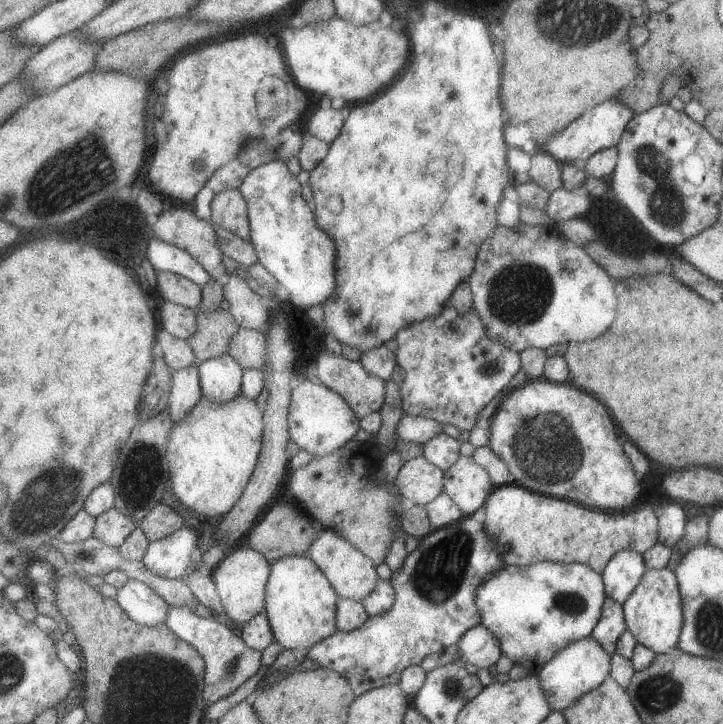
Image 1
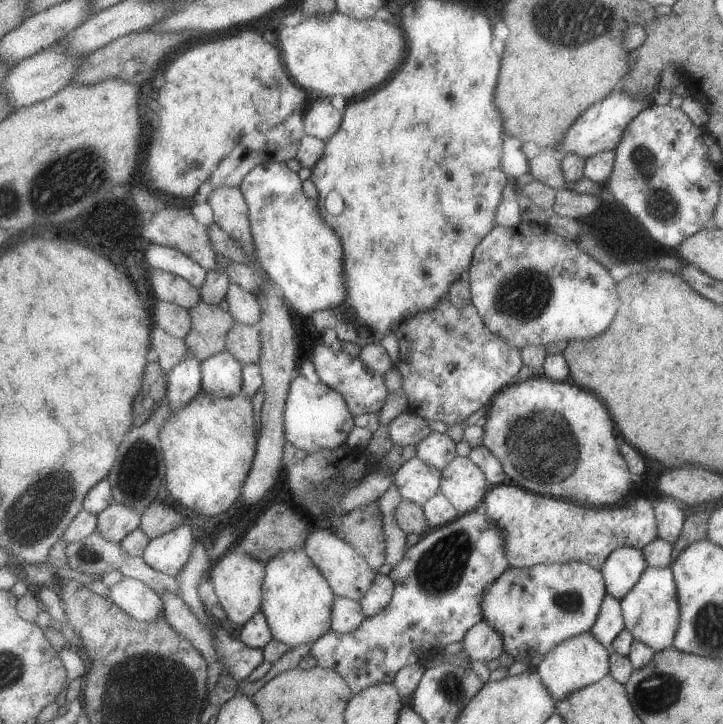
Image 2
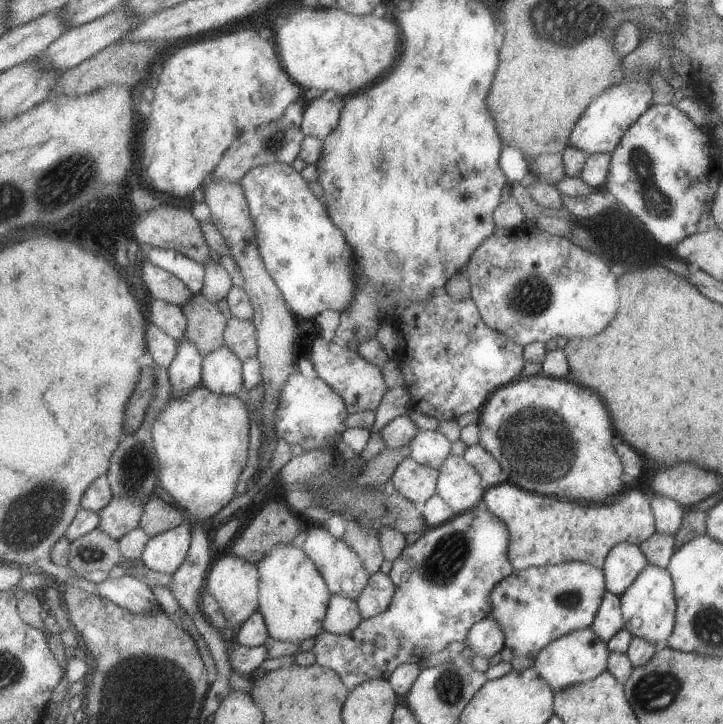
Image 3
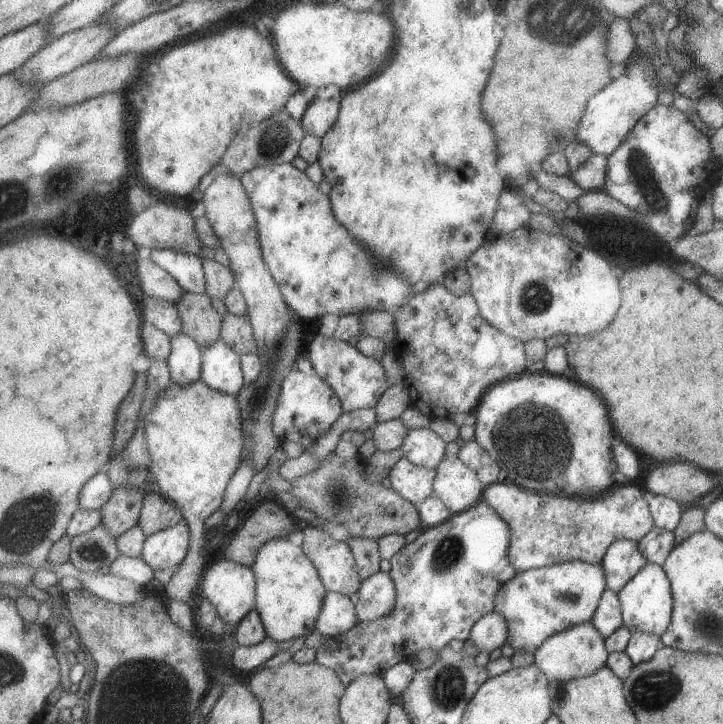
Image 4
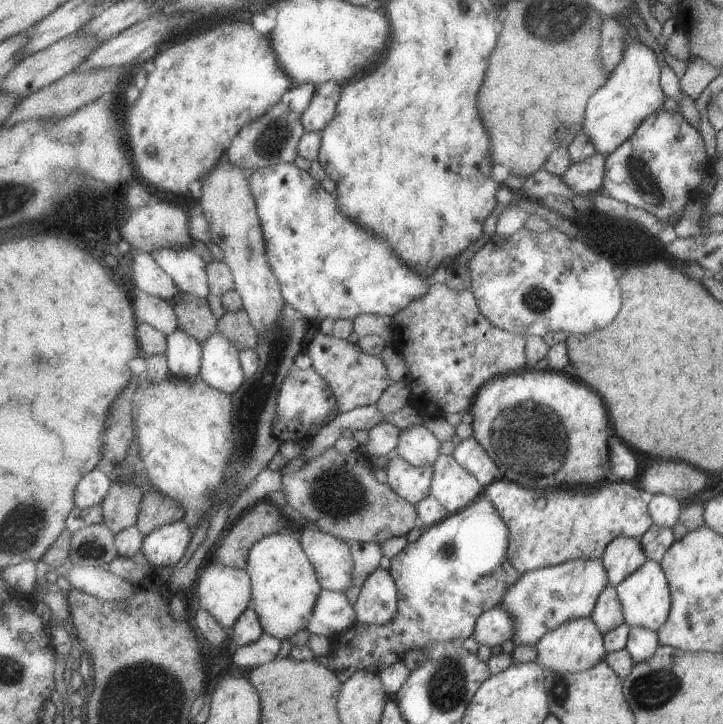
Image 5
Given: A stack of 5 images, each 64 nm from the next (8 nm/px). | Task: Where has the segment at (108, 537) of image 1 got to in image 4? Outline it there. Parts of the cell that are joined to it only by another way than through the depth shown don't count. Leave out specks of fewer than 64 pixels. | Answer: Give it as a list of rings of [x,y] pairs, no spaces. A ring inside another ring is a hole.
[[[132,487],[114,490],[111,500],[101,509],[102,525],[115,538],[129,532],[131,528],[139,525],[145,497],[142,491]]]

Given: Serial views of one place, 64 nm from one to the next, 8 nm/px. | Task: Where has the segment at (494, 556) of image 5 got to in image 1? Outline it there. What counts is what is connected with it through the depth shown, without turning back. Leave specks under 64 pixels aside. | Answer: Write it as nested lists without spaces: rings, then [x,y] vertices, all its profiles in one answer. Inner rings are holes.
[[[482,507],[473,514],[464,515],[457,524],[437,529],[420,540],[416,549],[405,559],[403,568],[392,574],[390,581],[394,584],[397,598],[395,606],[387,614],[370,616],[361,628],[337,631],[337,634],[310,648],[307,658],[314,660],[318,667],[346,676],[358,697],[385,685],[401,684],[406,668],[421,664],[421,660],[433,652],[444,653],[449,646],[459,644],[465,632],[481,622],[478,608],[475,608],[475,588],[479,587],[485,576],[499,572],[504,564],[502,556],[495,550],[493,538],[487,536],[485,520],[486,512]]]

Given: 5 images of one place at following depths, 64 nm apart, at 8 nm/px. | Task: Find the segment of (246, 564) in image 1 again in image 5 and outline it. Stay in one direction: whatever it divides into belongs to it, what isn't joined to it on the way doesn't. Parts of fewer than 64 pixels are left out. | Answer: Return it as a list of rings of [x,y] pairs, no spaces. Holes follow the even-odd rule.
[[[211,563],[195,579],[191,594],[196,596],[199,602],[199,608],[207,610],[213,614],[219,624],[226,629],[237,624],[237,621],[252,607],[253,600],[253,580],[249,576],[246,568],[235,568],[235,566],[225,566],[225,564]]]

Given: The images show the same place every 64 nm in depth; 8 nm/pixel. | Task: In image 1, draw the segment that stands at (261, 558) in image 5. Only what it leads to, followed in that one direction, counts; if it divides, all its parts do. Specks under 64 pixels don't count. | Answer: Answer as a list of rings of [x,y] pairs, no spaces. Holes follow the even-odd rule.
[[[286,556],[273,563],[271,578],[266,590],[265,613],[269,617],[275,638],[284,649],[299,650],[299,648],[305,648],[309,651],[310,648],[339,631],[338,604],[340,599],[340,594],[335,590],[326,573],[311,557]]]

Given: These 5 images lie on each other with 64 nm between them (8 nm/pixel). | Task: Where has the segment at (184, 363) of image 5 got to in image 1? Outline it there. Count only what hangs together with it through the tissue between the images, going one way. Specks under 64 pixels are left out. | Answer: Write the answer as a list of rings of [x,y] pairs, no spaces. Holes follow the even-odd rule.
[[[199,364],[173,372],[173,388],[169,397],[171,418],[176,425],[181,422],[203,398]]]

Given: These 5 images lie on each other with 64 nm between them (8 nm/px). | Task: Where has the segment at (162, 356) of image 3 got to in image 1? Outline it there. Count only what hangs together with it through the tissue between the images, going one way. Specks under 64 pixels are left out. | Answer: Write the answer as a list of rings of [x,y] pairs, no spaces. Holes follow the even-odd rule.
[[[165,329],[159,330],[157,339],[164,351],[165,360],[167,360],[171,371],[191,368],[191,366],[197,366],[200,363],[188,340],[177,338],[177,336]]]

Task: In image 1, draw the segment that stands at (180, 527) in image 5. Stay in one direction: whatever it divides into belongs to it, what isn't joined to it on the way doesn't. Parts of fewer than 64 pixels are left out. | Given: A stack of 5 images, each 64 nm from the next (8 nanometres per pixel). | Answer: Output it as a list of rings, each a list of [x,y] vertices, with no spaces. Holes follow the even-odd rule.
[[[184,526],[161,540],[150,541],[149,548],[143,557],[143,564],[151,570],[168,579],[185,579],[193,570],[193,550],[199,541],[195,530]]]

